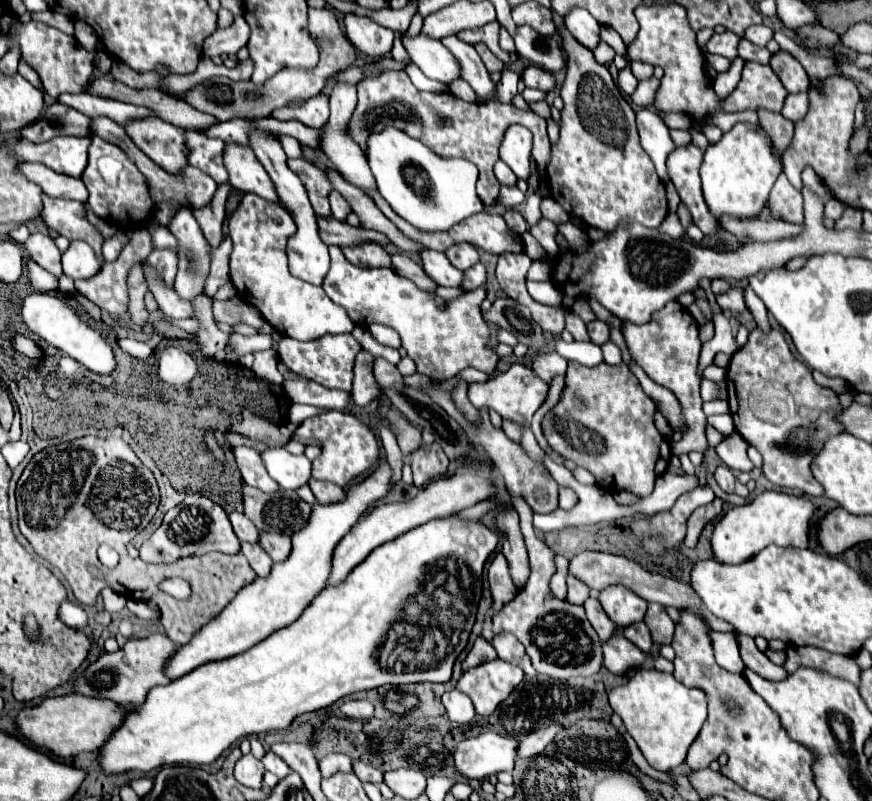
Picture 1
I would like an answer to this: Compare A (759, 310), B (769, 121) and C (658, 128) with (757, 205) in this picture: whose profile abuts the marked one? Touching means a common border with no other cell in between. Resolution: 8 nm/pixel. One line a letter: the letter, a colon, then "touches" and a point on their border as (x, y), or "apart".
A: apart
B: touches (768, 137)
C: apart

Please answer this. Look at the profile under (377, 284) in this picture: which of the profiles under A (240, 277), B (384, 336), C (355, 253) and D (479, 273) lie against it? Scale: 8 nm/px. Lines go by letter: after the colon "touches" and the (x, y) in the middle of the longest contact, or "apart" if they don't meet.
A: touches (338, 305)
B: touches (390, 327)
C: touches (358, 266)
D: touches (475, 288)

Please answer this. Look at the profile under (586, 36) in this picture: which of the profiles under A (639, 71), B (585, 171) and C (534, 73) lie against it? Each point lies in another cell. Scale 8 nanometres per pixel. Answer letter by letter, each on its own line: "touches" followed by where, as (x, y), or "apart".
A: apart
B: touches (576, 38)
C: apart

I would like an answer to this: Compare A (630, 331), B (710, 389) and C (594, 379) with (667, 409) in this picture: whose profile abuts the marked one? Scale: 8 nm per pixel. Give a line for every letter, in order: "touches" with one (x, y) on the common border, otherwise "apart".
A: touches (667, 388)
B: apart
C: touches (641, 387)

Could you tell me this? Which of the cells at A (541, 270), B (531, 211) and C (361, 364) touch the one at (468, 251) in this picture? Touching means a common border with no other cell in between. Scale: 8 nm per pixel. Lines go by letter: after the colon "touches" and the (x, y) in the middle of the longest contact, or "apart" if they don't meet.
A: apart
B: apart
C: apart

